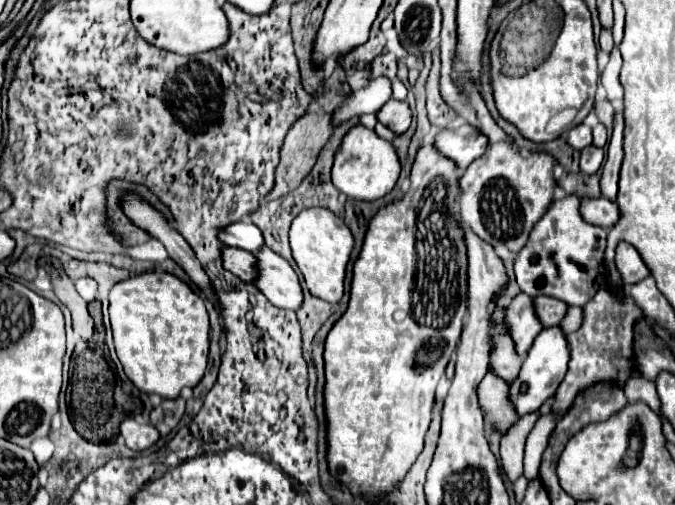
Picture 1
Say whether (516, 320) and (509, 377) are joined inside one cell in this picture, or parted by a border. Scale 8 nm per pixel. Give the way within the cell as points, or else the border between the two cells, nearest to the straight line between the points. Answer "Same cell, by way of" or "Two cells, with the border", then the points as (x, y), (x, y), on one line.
Two cells, with the border (505, 308), (504, 323), (507, 325), (508, 335), (514, 341), (516, 353), (523, 359)

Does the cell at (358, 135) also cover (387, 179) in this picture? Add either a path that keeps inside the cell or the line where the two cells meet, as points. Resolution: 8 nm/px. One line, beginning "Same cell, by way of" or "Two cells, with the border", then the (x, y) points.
Same cell, by way of (384, 155)

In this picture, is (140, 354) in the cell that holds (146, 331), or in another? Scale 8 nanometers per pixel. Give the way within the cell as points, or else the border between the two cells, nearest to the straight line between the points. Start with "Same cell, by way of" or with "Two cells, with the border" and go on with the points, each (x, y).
Same cell, by way of (146, 344)

